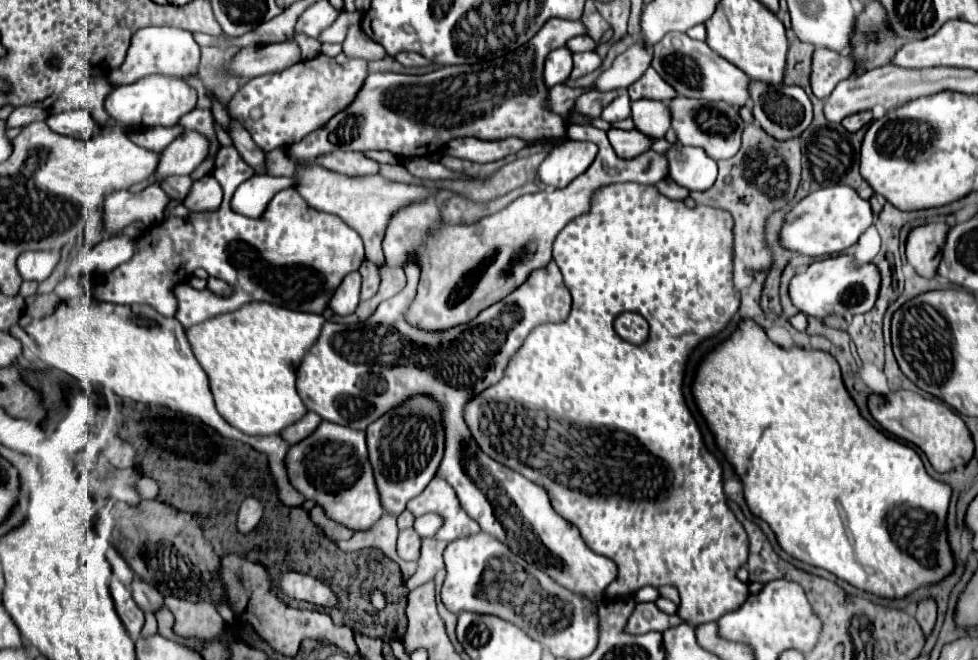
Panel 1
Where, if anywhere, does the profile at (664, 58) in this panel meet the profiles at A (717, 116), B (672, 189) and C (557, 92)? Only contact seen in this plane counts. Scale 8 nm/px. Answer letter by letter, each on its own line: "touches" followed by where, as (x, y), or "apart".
A: touches (709, 100)
B: apart
C: apart

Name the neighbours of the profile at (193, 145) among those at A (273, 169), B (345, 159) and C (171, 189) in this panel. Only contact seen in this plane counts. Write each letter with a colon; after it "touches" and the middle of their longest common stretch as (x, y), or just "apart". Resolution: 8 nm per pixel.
A: apart
B: apart
C: touches (173, 175)

